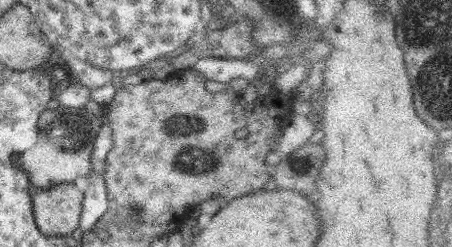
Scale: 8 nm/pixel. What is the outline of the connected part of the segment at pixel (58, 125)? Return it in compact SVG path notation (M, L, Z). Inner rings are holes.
M58 106L53 110L44 110L38 125L36 143L20 154L18 163L32 185L49 190L61 183L74 182L78 177L87 176L91 172L91 151L97 135L92 125L99 127L99 116L88 112L85 107Z

